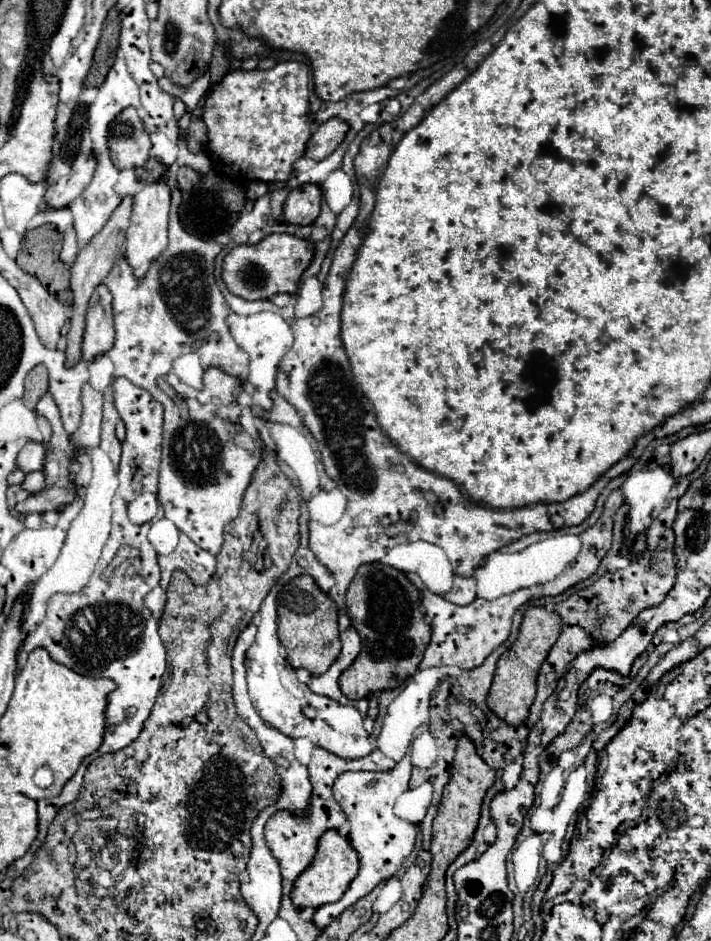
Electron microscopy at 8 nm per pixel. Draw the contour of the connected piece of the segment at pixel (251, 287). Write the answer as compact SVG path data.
M268 235L258 245L238 245L234 247L226 259L222 269L222 279L228 289L242 299L270 299L276 293L296 293L298 281L304 269L310 265L314 257L314 245L306 239L298 239L294 235Z

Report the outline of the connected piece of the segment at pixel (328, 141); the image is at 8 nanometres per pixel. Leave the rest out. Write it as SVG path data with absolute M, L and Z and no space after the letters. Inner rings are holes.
M332 117L326 123L320 123L314 133L312 139L308 141L306 147L306 157L314 159L314 161L322 161L326 159L346 137L348 133L348 123L342 121L340 117Z

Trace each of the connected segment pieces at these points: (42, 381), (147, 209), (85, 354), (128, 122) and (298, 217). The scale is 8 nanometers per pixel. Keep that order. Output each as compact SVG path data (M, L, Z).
M36 365L26 377L26 393L22 397L24 405L34 409L38 399L48 393L48 371L44 365Z
M166 179L146 183L142 191L134 195L132 205L132 219L130 227L126 231L126 257L132 269L136 271L136 277L144 277L150 263L166 249L168 245L168 219L170 219L170 185Z
M98 285L86 315L86 331L82 341L82 359L92 361L94 357L108 353L114 347L114 319L110 307L112 295L106 285Z
M134 107L124 109L110 125L108 145L112 161L118 169L144 165L150 157L150 135L136 115Z
M306 183L290 191L284 203L284 219L292 225L312 225L320 213L322 191L318 185Z

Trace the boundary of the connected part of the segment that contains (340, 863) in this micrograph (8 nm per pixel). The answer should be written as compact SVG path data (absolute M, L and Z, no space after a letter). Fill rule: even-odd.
M330 829L330 831L326 831L320 837L318 853L316 853L316 859L314 859L312 867L308 867L308 871L304 871L296 879L294 891L292 891L292 901L300 909L304 909L304 907L320 907L320 905L326 905L326 903L334 903L350 887L350 883L358 875L358 869L360 869L360 859L358 859L356 849L352 847L352 843L348 841L348 837L342 837L336 829Z

